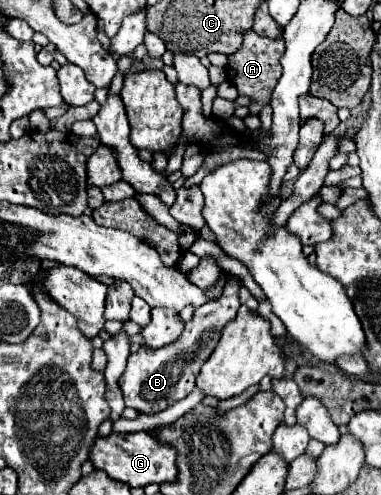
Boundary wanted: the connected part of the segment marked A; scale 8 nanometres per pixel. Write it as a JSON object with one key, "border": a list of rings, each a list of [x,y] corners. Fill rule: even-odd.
{"border":[[[248,30],[238,52],[228,56],[228,80],[238,88],[240,94],[254,98],[254,104],[250,104],[252,114],[258,114],[260,108],[270,102],[270,94],[272,94],[278,78],[282,76],[282,66],[280,66],[282,50],[284,50],[282,40],[258,36],[254,30]]]}

